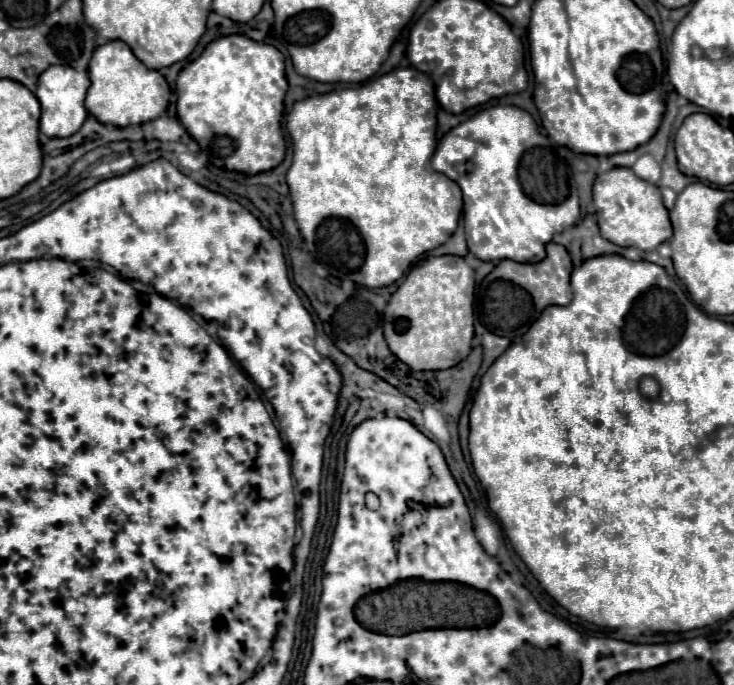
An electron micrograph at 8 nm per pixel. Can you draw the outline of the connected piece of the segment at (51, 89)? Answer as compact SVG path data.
M49 66L41 76L37 84L37 100L41 102L41 122L39 128L49 138L67 138L75 134L81 124L87 118L87 108L83 104L85 94L89 90L91 82L87 72L79 72L69 66Z

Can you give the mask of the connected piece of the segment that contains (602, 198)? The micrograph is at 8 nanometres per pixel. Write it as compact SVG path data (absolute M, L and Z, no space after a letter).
M613 168L595 178L593 202L597 206L597 222L601 236L617 246L635 246L639 250L655 250L673 236L669 212L663 206L661 192L633 174L631 168Z

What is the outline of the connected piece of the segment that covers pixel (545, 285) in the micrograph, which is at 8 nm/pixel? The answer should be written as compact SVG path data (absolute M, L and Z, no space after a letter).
M549 242L547 244L547 258L535 264L521 264L515 260L501 260L493 272L485 276L485 280L479 286L477 292L477 306L479 306L479 320L481 324L497 334L497 336L507 336L507 338L517 338L523 336L533 320L541 316L543 308L551 304L567 306L573 298L571 294L571 284L569 284L569 274L571 274L571 258L567 250L561 244Z

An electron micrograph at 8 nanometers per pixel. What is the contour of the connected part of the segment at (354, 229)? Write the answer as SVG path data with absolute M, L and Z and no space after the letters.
M397 68L379 78L369 80L369 84L363 84L359 88L343 88L343 90L333 90L329 94L319 94L319 96L299 100L299 102L295 102L293 110L287 114L287 132L293 140L293 164L287 172L289 196L293 200L293 216L297 220L297 226L301 230L305 244L309 246L309 252L313 254L313 258L319 260L323 266L333 268L333 276L337 276L337 280L349 278L351 282L355 282L359 286L367 286L367 288L389 286L389 284L397 282L421 254L445 244L449 240L449 236L455 232L461 210L463 210L461 188L453 180L449 180L447 176L443 176L431 168L431 158L437 147L437 111L435 84L433 84L431 76L417 68Z

